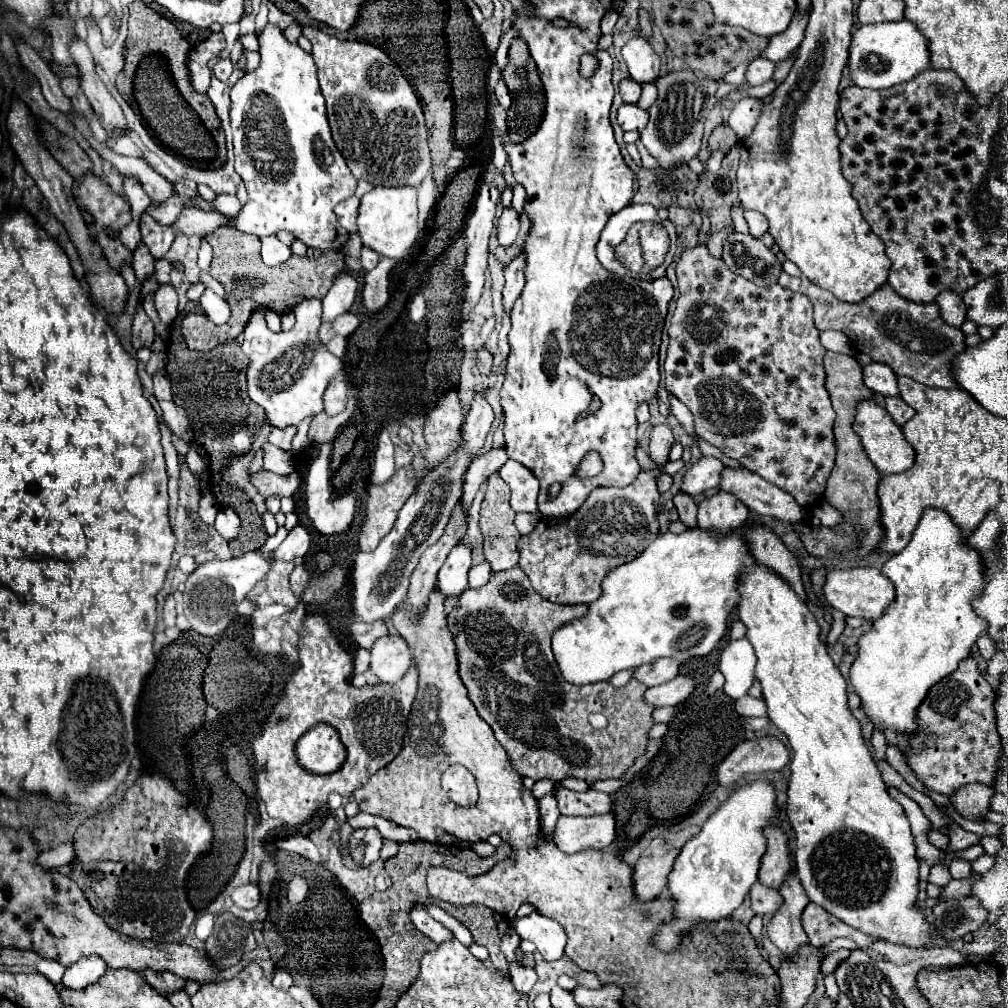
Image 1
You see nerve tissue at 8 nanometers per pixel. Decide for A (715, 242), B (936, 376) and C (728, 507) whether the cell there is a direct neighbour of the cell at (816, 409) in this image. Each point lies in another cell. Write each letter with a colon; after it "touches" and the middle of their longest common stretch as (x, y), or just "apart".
A: touches (710, 253)
B: touches (807, 298)
C: apart

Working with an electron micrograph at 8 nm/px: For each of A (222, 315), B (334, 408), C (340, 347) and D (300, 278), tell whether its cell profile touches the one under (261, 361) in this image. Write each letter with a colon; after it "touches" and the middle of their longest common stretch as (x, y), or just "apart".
A: apart
B: touches (325, 391)
C: touches (333, 353)
D: touches (306, 298)

